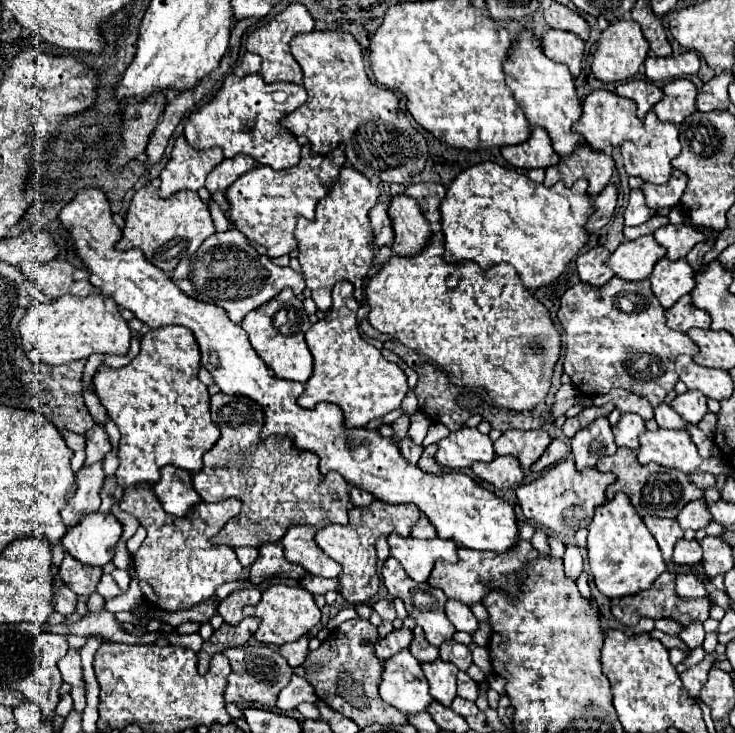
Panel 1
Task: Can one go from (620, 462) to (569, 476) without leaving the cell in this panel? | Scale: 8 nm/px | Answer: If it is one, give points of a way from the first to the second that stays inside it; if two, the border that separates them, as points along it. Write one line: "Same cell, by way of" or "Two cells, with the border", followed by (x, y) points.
Two cells, with the border (596, 467), (600, 472), (613, 472), (616, 475), (616, 481), (613, 484), (610, 484), (610, 487), (606, 490), (607, 500)

